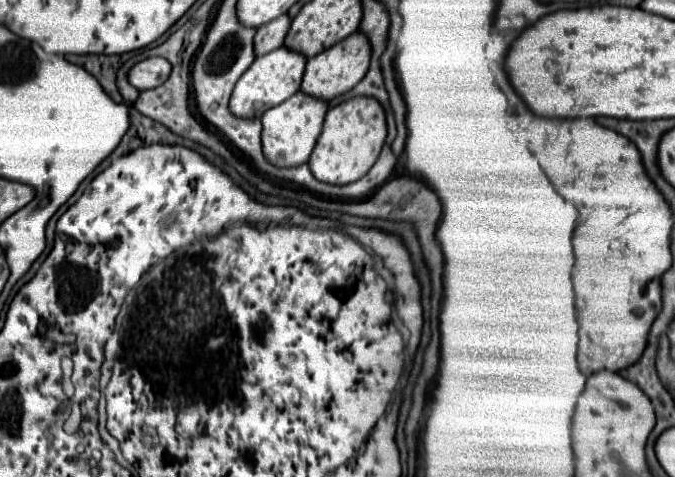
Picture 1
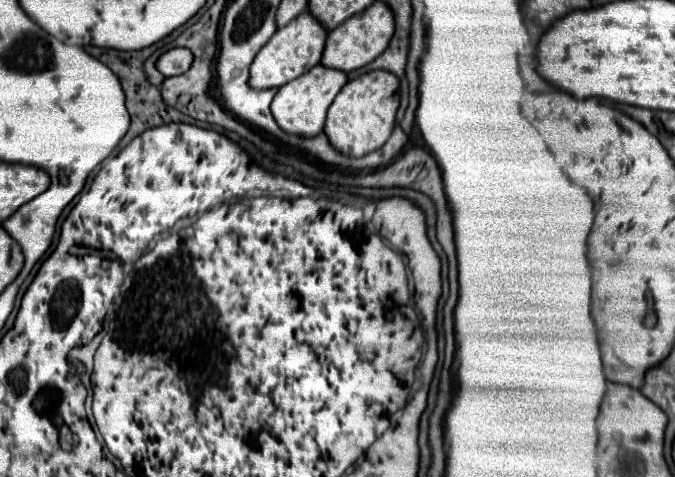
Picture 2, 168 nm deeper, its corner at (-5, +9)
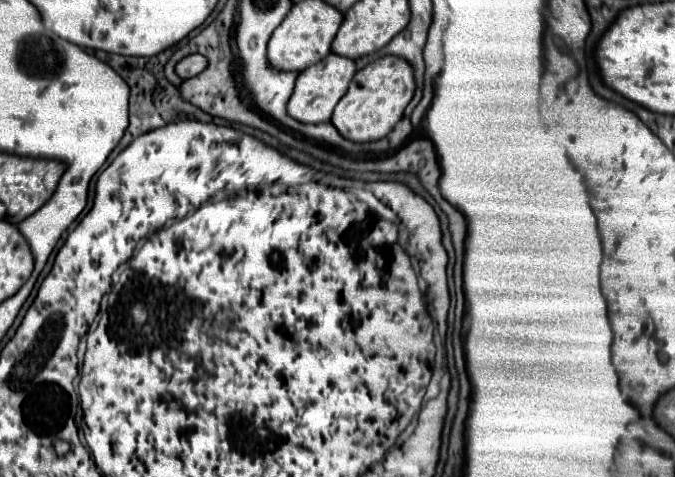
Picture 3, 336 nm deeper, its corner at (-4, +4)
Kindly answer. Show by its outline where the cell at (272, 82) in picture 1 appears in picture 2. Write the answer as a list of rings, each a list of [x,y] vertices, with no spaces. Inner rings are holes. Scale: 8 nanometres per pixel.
[[[310,11],[300,13],[294,21],[280,27],[272,35],[272,39],[260,49],[250,67],[250,85],[254,89],[270,89],[270,87],[282,87],[284,83],[300,77],[302,73],[320,63],[326,37],[328,31],[324,29],[324,25],[320,25],[320,21],[314,21]]]

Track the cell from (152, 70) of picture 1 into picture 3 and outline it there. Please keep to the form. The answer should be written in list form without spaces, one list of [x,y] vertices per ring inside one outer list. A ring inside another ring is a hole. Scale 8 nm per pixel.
[[[189,54],[189,56],[185,56],[183,60],[177,62],[175,72],[177,72],[179,78],[185,80],[185,78],[191,78],[191,76],[203,72],[205,66],[207,66],[207,58],[203,58],[201,54]]]

